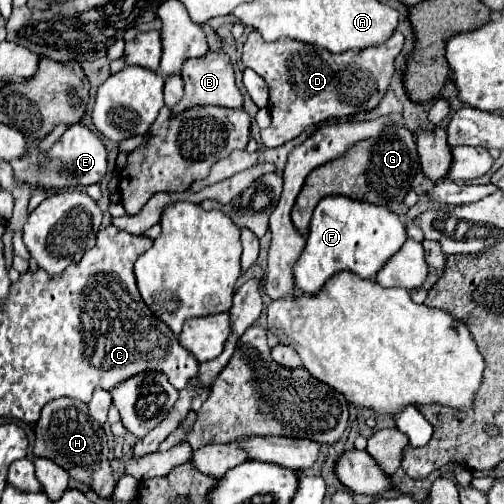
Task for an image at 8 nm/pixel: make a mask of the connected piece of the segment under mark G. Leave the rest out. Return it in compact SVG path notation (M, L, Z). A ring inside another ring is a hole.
M388 126L388 130L380 134L380 140L378 138L360 140L356 142L356 146L346 150L344 156L334 158L332 162L326 162L324 166L318 166L316 170L312 170L312 174L308 176L308 182L304 182L294 202L292 222L302 234L306 234L316 204L320 202L320 198L332 196L332 194L340 194L340 196L348 196L348 198L356 198L372 204L402 202L410 190L410 184L416 176L418 166L420 162L418 162L418 152L416 152L416 142L412 132L406 126Z

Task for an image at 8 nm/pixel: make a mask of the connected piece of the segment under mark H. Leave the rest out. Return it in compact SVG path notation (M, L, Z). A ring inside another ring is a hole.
M74 398L52 400L44 406L42 416L34 428L34 456L50 458L60 468L64 468L70 478L88 484L100 498L108 500L114 492L116 480L108 462L108 440L104 428L88 414L88 404Z

